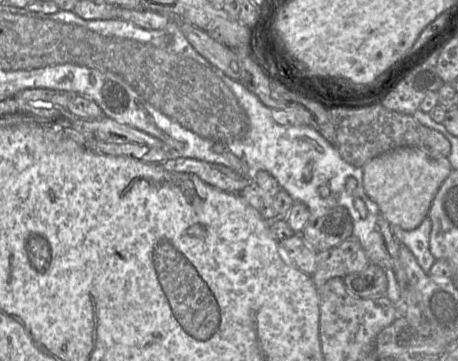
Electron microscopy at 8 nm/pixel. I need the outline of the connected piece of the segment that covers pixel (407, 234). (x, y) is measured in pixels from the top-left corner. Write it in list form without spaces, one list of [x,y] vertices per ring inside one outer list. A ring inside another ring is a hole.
[[[428,219],[415,229],[394,227],[395,236],[405,244],[415,256],[421,268],[428,272],[436,261],[429,248],[431,223]]]

